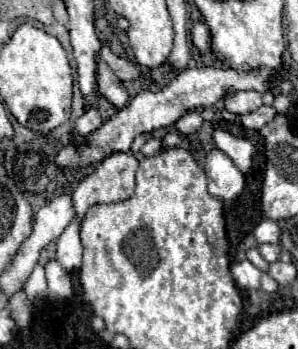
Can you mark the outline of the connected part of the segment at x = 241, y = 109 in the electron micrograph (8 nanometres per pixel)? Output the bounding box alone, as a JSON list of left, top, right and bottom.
[224,90,262,114]

